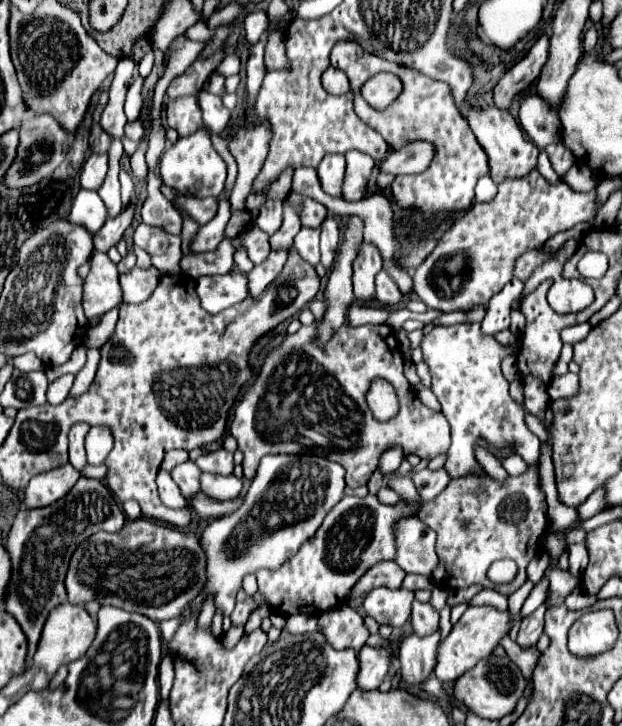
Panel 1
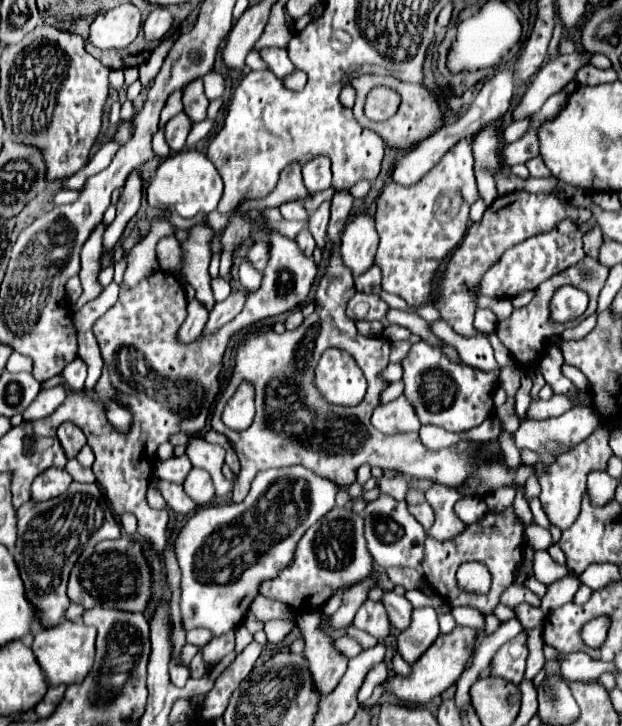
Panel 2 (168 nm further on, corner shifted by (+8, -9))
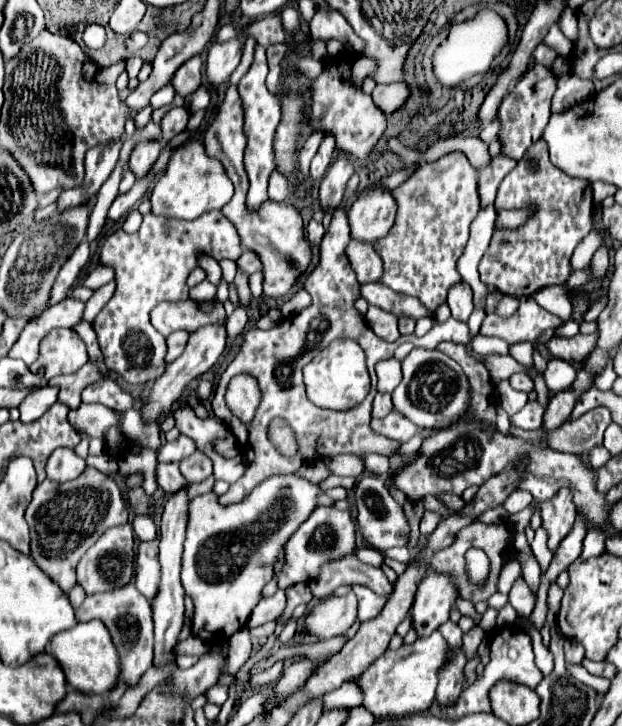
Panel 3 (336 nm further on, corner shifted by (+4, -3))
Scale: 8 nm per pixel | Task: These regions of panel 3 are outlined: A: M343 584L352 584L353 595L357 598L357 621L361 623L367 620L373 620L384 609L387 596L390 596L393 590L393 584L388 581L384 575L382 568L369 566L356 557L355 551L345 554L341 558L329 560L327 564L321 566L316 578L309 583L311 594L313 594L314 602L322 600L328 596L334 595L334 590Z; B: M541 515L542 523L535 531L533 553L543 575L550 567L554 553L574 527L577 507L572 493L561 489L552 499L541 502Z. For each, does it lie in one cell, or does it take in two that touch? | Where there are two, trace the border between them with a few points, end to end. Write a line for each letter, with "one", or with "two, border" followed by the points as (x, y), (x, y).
A: two, border (352, 585), (354, 583), (365, 585), (386, 597)
B: two, border (541, 526), (547, 534), (547, 547), (553, 553)

